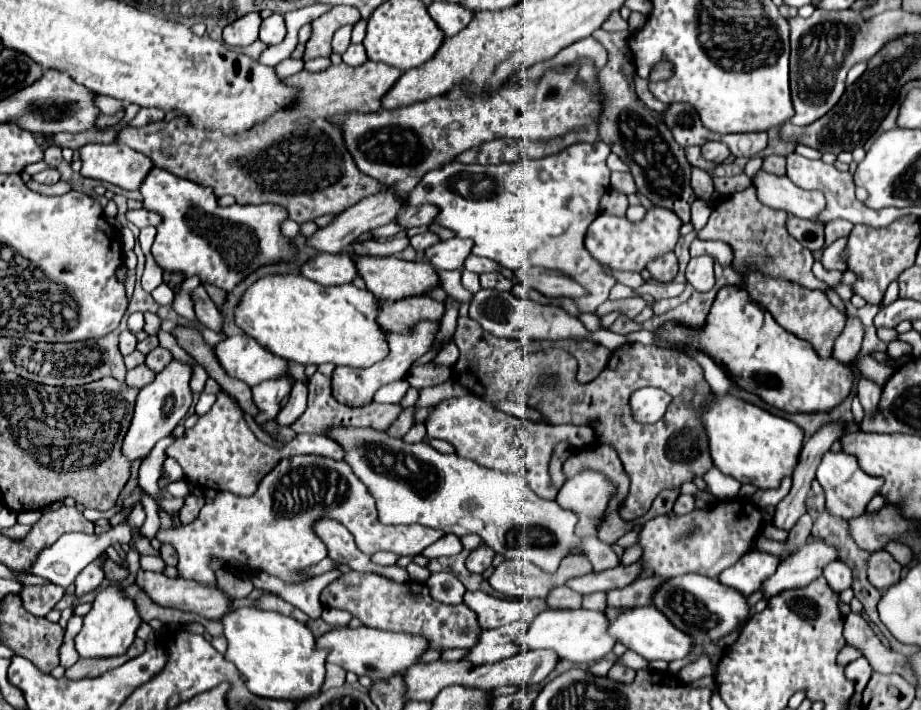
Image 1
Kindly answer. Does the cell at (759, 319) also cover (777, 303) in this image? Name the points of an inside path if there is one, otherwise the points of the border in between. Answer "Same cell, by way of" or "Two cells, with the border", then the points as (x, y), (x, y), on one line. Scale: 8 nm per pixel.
Two cells, with the border (749, 292), (751, 298), (754, 298), (755, 302), (759, 302), (764, 309), (767, 309), (773, 315), (775, 322), (787, 330), (787, 332)

